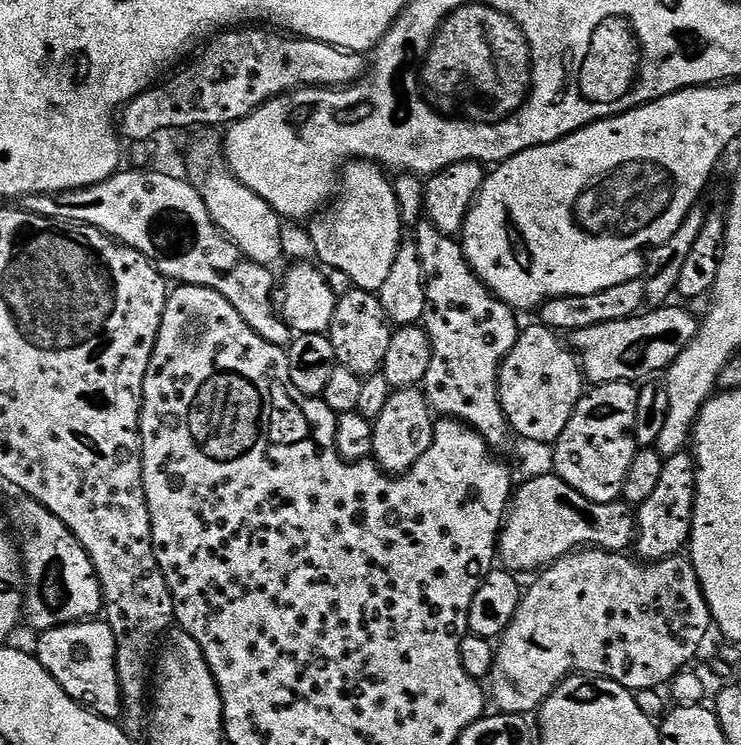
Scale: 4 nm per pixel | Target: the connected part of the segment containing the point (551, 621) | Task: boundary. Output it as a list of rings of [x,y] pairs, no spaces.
[[[586,548],[566,554],[560,560],[554,561],[553,564],[549,564],[547,568],[543,569],[539,576],[540,580],[534,581],[529,588],[527,585],[526,591],[521,595],[518,614],[514,618],[514,622],[506,629],[504,635],[499,637],[496,648],[496,665],[492,667],[492,673],[488,675],[486,681],[487,687],[490,689],[491,703],[493,700],[500,712],[535,713],[543,704],[544,699],[570,674],[604,676],[607,680],[613,680],[623,688],[628,688],[633,694],[641,694],[640,692],[646,691],[647,688],[660,688],[663,684],[665,687],[679,672],[685,671],[691,665],[688,663],[695,658],[696,651],[703,646],[704,639],[708,636],[708,628],[713,627],[712,611],[708,609],[698,574],[694,570],[691,559],[680,554],[667,556],[664,560],[641,562],[628,554],[604,552],[600,548]]]

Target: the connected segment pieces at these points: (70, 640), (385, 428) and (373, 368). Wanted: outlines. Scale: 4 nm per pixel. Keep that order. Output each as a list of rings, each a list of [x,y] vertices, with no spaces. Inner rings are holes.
[[[103,619],[84,620],[81,624],[63,624],[39,633],[40,640],[34,647],[34,655],[66,690],[70,699],[95,712],[104,720],[119,721],[122,716],[120,703],[120,679],[116,673],[116,643],[114,634],[108,631]]]
[[[419,387],[395,389],[390,402],[386,402],[386,410],[382,410],[380,417],[372,425],[372,456],[375,463],[389,474],[409,472],[414,462],[418,462],[418,458],[422,458],[422,454],[430,450],[433,427],[434,413],[423,391]]]
[[[351,287],[345,296],[337,299],[334,318],[326,334],[334,346],[337,365],[363,378],[383,369],[393,331],[394,325],[386,318],[386,310],[382,310],[379,295]]]

